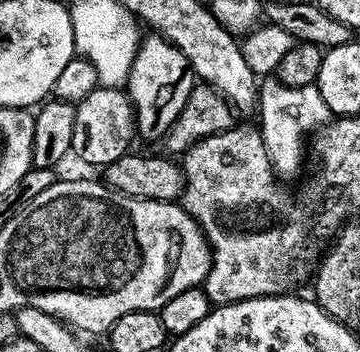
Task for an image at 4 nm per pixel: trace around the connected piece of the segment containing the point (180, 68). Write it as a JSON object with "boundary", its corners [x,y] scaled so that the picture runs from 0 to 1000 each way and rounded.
{"boundary":[[[411,97],[389,116],[372,176],[361,188],[350,259],[372,321],[372,364],[411,398],[442,401],[494,335],[539,236],[522,168],[467,114],[442,97]]]}

